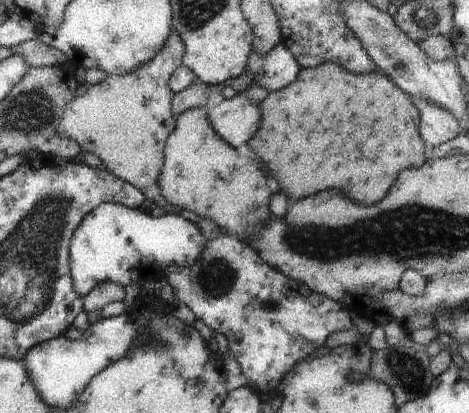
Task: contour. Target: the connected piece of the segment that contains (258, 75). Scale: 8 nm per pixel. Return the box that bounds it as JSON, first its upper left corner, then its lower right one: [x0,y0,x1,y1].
[244,44,301,91]

